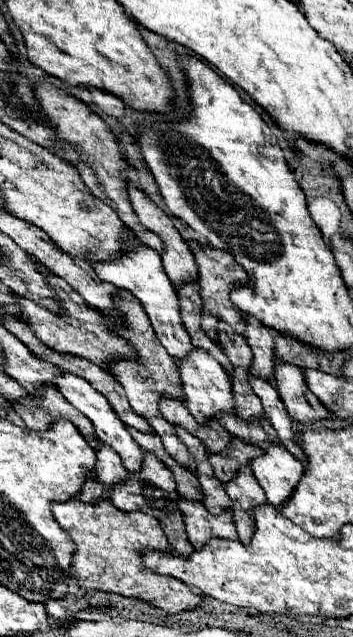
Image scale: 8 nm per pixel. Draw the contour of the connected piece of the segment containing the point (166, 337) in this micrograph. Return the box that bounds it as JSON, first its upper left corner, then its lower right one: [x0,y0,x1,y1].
[96,246,194,360]

